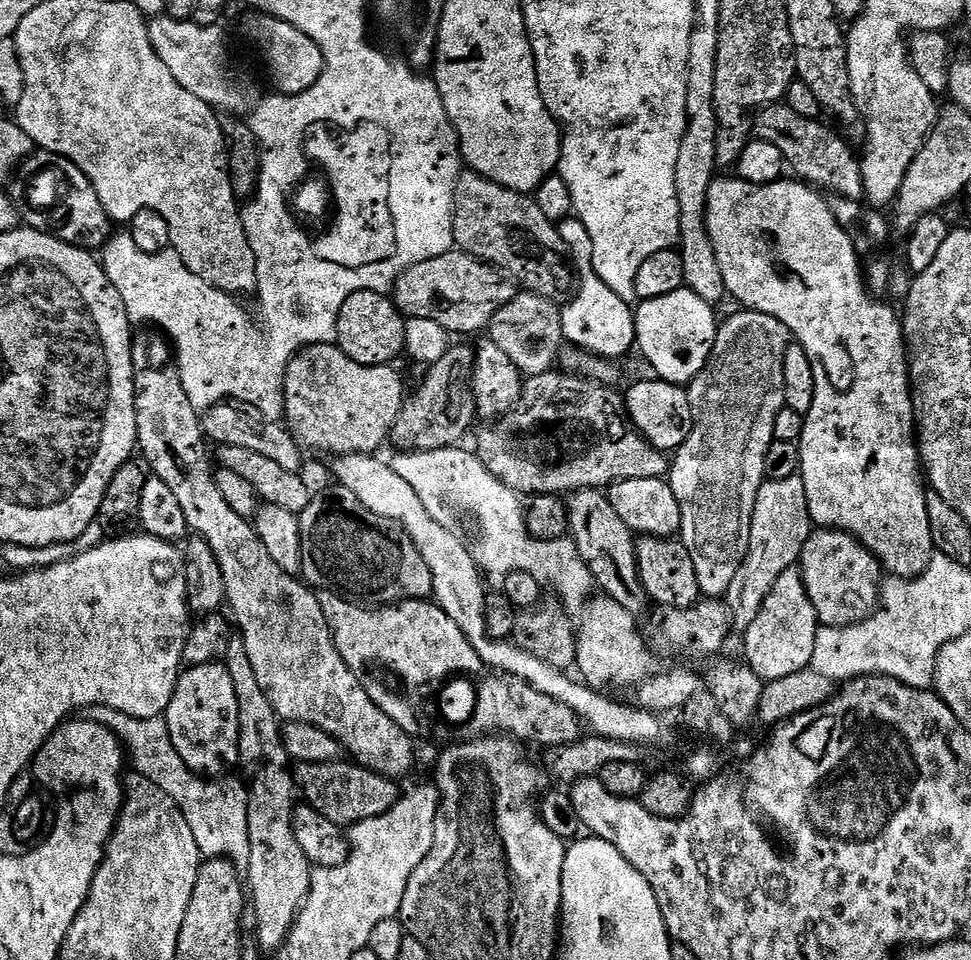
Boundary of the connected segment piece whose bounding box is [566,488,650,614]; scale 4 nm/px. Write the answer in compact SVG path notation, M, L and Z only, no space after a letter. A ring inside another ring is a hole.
M582 488L571 493L566 500L568 507L568 531L570 538L578 546L582 562L590 570L593 581L603 595L614 598L618 606L640 614L650 597L640 577L640 567L636 561L637 537L618 518L618 510L610 506L607 495L595 488Z

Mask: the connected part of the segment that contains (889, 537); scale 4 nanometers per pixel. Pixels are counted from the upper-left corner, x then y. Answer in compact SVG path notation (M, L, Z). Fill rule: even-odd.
M717 178L712 181L710 186L710 194L708 195L708 233L712 239L712 245L714 246L714 254L718 258L718 270L722 270L722 282L726 282L726 290L728 296L731 299L736 299L741 309L749 312L761 312L762 314L770 314L774 318L778 318L778 322L782 322L787 326L791 339L802 346L802 350L806 350L806 358L810 358L810 366L814 366L814 402L810 406L807 416L804 417L804 429L799 438L800 446L800 470L799 475L802 478L802 482L806 486L806 502L808 503L808 509L810 510L810 518L813 525L822 528L836 528L840 532L850 534L858 542L862 542L862 546L866 546L872 552L873 556L876 556L880 560L881 569L889 577L899 578L902 580L913 580L914 577L920 576L930 566L934 555L934 545L932 543L932 535L930 534L930 514L928 513L928 507L926 506L926 498L928 492L926 491L925 481L922 479L922 461L920 458L920 450L918 447L918 433L916 430L916 414L912 410L912 386L910 383L910 377L908 375L908 353L906 351L906 345L904 343L904 329L902 327L901 317L888 304L883 304L883 299L877 298L870 291L867 283L865 273L862 271L862 264L860 268L860 259L862 259L861 253L856 249L856 243L851 240L846 230L842 230L842 226L838 222L838 218L834 218L832 213L832 205L815 187L809 186L807 183L801 182L799 179L781 178L774 181L772 184L766 185L754 185L748 184L746 181L739 178L733 178L733 180L723 180L723 178Z

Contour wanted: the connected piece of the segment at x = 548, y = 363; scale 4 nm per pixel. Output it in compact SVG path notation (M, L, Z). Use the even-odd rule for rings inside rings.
M521 291L513 300L506 302L498 314L494 314L488 325L487 335L497 344L514 366L518 366L521 377L537 376L543 372L553 371L558 357L565 347L562 334L561 305L544 296L536 296L533 292Z

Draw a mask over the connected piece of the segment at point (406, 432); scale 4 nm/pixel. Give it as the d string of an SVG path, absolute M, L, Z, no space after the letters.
M468 342L456 343L449 346L446 354L442 354L442 358L438 358L438 362L431 364L425 371L428 373L425 374L424 381L417 386L416 393L413 396L411 393L405 399L396 419L396 425L392 427L390 437L391 443L397 444L397 449L405 452L433 452L443 448L455 448L463 441L460 439L471 430L472 423L478 420L476 395L472 389L472 375L476 369L476 350L471 343L469 345Z

